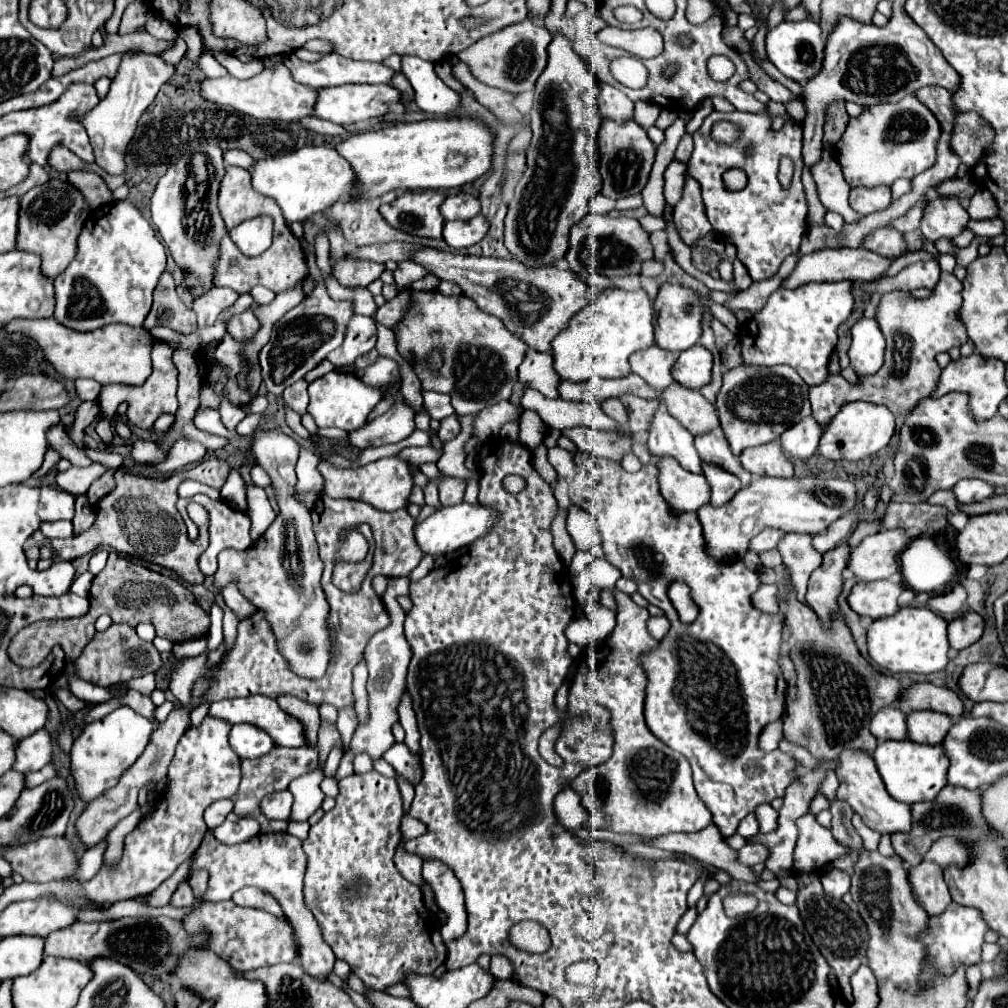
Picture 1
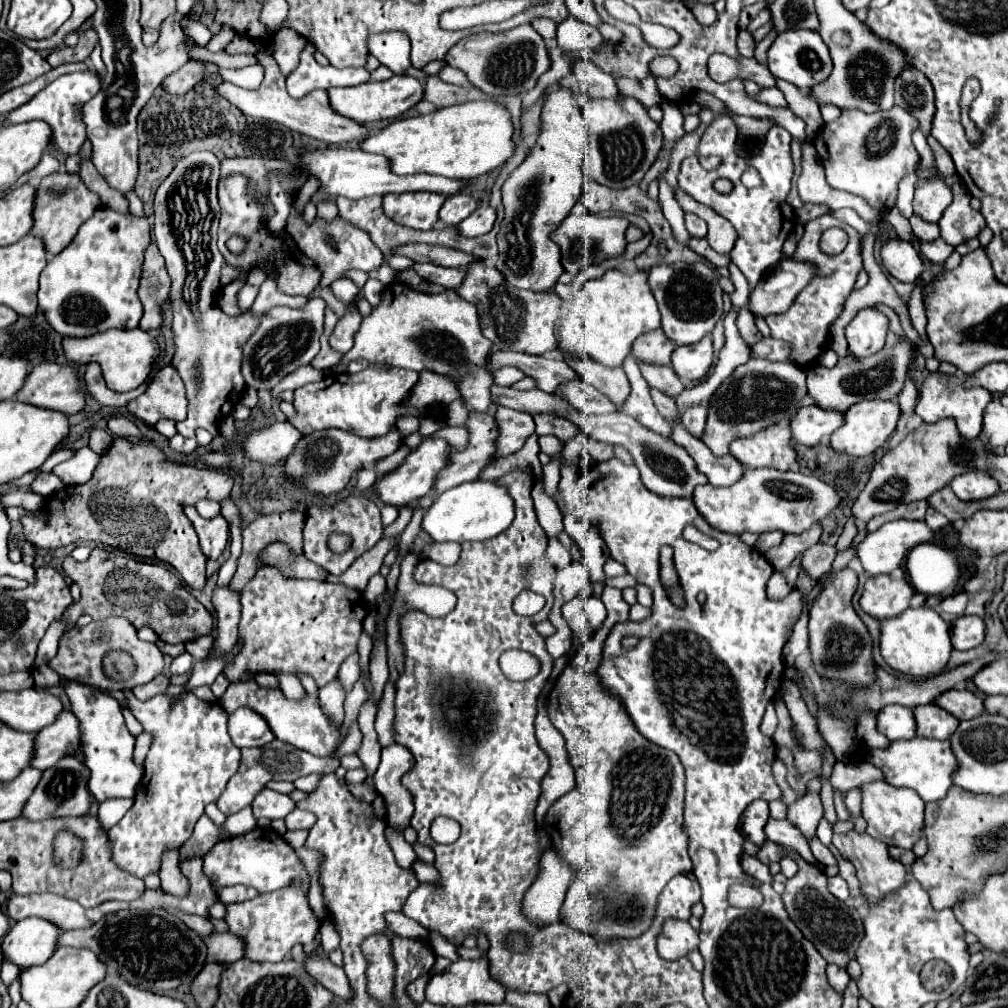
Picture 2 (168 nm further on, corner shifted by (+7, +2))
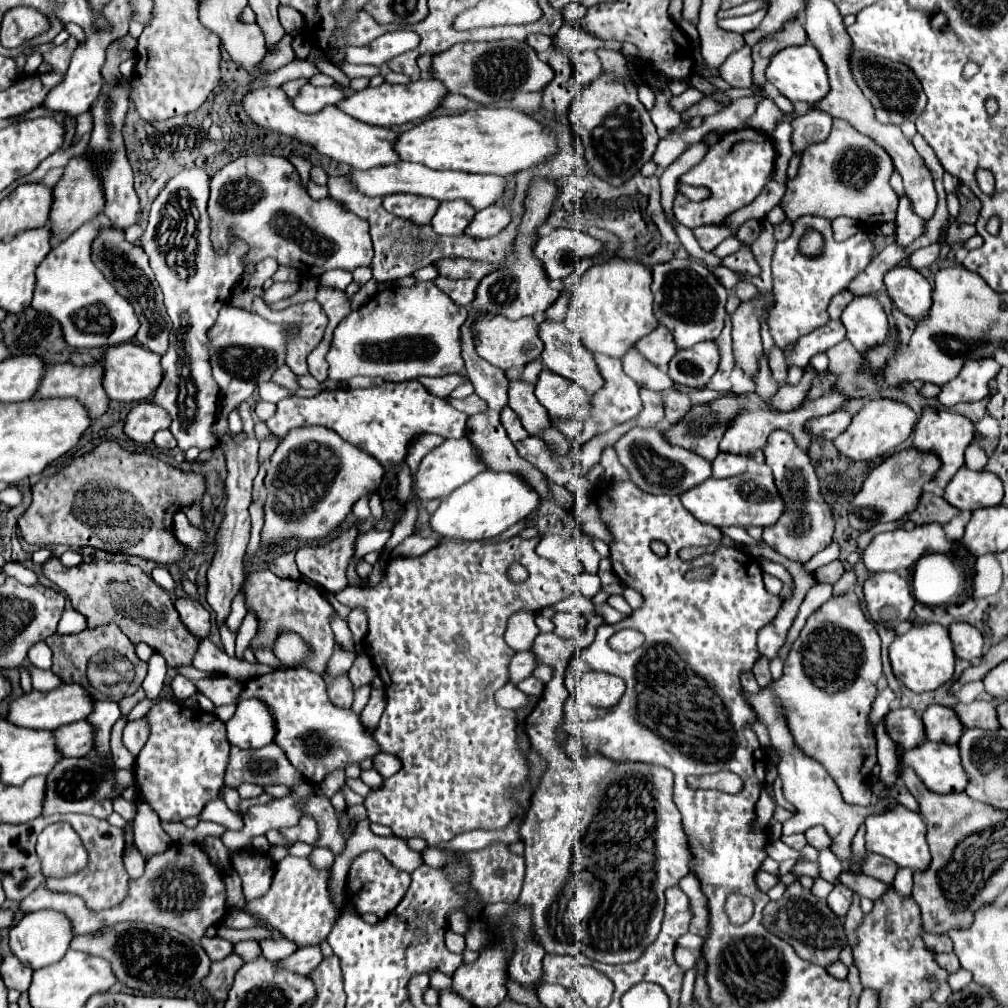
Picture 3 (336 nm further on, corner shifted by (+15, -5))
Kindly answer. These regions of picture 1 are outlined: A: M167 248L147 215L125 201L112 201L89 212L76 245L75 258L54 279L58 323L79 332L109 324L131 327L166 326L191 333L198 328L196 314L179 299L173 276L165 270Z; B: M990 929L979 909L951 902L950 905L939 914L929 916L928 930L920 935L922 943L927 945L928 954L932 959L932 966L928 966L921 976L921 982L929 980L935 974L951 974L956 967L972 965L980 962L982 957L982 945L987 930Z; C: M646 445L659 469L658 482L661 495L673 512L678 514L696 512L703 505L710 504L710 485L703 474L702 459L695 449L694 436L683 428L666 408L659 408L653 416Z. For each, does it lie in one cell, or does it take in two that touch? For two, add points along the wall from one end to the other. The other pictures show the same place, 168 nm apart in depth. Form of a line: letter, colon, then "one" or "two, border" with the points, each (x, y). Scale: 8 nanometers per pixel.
A: two, border (165, 270), (158, 278), (152, 293), (150, 309), (143, 320), (143, 325)
B: one
C: two, border (654, 457), (658, 455), (670, 456), (689, 472), (703, 475)

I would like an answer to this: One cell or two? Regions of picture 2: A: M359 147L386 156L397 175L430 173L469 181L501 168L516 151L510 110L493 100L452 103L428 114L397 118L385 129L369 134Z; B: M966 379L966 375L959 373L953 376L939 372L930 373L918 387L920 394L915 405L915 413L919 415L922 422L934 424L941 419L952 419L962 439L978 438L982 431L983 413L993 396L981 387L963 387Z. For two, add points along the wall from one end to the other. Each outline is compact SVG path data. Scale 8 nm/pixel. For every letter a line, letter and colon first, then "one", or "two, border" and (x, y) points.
A: one
B: one

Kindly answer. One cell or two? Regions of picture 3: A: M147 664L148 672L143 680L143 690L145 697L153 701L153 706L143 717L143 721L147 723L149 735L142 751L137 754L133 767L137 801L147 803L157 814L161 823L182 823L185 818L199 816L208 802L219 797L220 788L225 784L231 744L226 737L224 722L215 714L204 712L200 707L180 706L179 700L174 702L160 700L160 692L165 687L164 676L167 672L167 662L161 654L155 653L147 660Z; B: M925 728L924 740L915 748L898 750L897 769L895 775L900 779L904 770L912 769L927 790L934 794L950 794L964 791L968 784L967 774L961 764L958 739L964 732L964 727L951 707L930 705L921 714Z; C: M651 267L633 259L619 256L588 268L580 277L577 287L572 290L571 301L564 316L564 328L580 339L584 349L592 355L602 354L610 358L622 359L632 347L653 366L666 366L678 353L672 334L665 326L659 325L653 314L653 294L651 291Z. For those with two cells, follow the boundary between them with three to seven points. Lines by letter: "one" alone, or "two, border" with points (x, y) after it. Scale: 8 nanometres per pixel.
A: one
B: two, border (924, 740), (940, 742), (956, 745)
C: two, border (659, 325), (642, 336), (632, 346)

